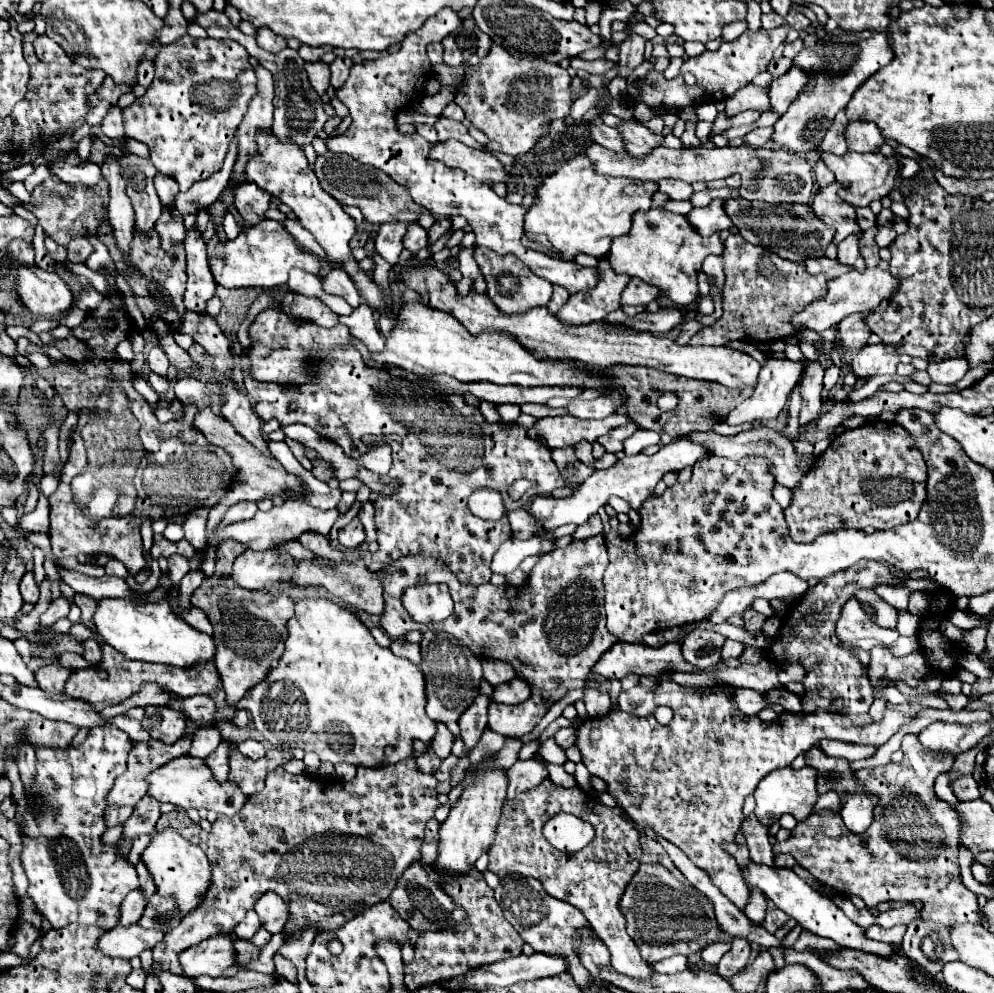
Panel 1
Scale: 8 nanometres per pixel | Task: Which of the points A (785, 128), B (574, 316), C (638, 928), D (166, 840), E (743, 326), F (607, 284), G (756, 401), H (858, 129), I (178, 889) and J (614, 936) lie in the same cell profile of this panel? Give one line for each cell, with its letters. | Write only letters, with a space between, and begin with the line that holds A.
A
B F
C
D I
E
G
H
J

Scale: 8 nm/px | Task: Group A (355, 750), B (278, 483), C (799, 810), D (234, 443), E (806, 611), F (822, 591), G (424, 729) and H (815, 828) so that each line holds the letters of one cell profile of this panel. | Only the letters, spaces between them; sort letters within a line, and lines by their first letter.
A G
B D
C
E F
H

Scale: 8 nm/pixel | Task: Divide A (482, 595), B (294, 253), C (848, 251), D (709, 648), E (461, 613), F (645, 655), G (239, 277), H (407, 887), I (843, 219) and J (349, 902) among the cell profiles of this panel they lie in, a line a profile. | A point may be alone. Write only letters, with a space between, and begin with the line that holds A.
A E
B G
C
D
F
H
I
J

